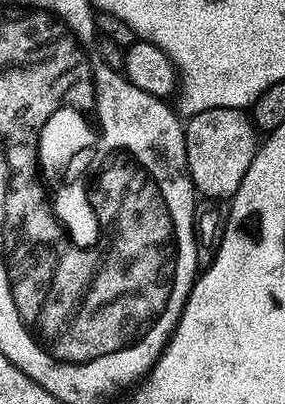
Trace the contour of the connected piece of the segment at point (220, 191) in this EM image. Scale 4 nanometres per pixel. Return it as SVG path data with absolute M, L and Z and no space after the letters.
M216 107L193 114L184 128L186 171L195 190L203 198L233 198L240 183L244 183L244 175L248 175L248 167L252 167L252 159L260 144L253 120L241 109Z

